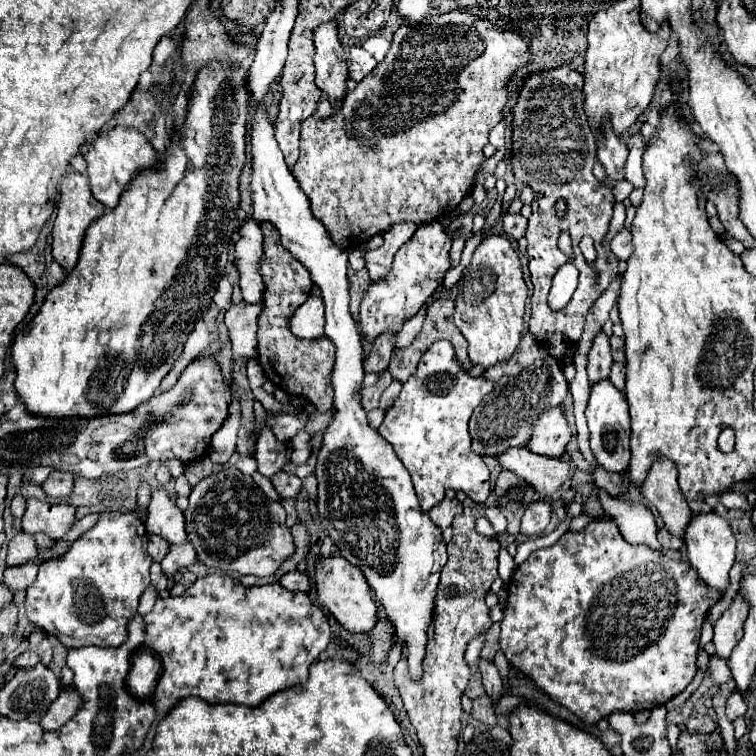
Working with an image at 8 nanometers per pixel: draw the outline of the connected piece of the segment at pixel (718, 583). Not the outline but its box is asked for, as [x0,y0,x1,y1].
[686,513,736,595]

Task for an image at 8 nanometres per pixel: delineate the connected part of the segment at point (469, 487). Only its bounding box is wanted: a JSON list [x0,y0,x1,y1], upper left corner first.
[378,341,494,511]

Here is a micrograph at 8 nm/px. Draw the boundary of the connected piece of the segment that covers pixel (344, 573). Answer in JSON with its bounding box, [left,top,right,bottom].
[314,555,378,633]

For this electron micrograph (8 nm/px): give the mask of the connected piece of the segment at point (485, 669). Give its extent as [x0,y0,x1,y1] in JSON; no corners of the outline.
[478,657,502,701]

